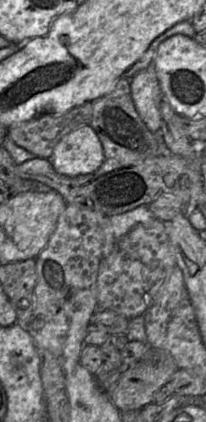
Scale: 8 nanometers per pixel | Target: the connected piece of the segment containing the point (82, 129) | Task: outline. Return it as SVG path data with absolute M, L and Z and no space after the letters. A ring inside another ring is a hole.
M89 125L80 126L65 135L50 157L54 170L68 177L93 173L104 160L102 144Z

